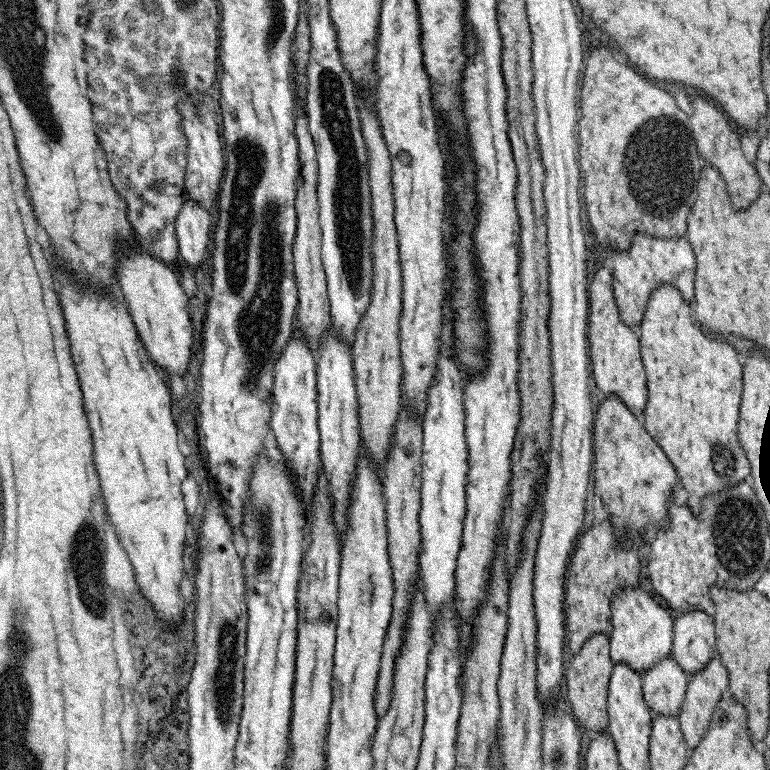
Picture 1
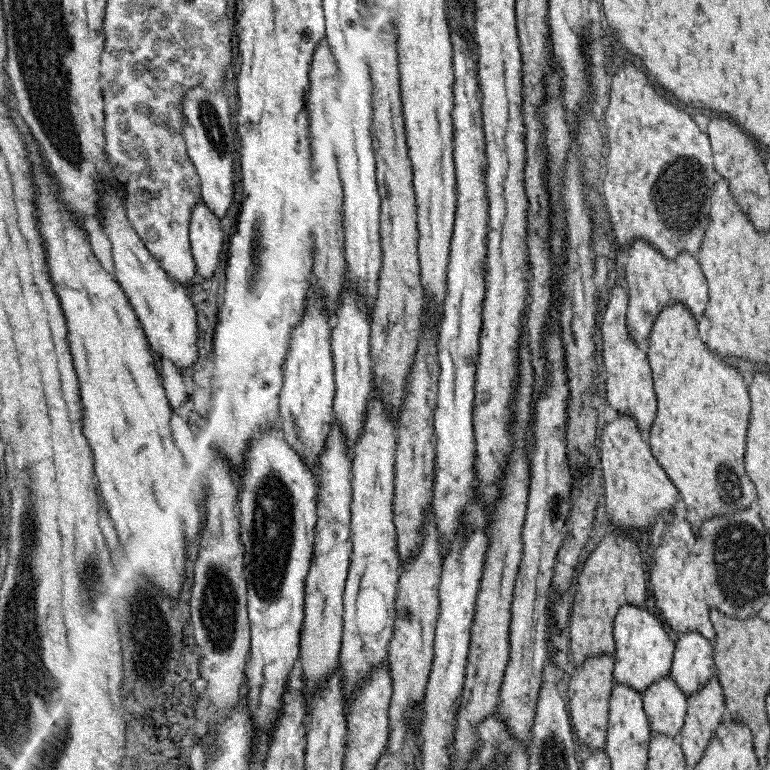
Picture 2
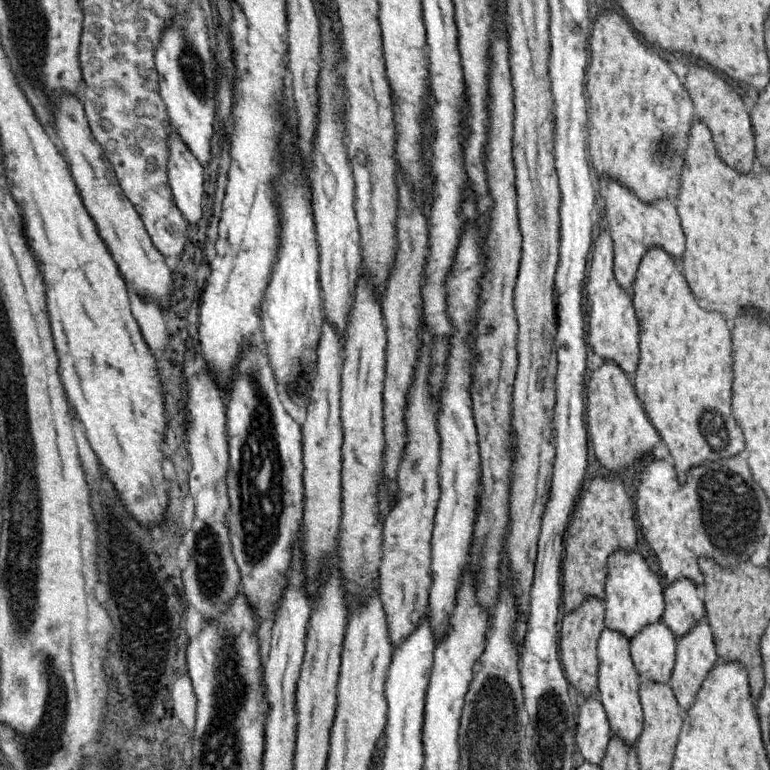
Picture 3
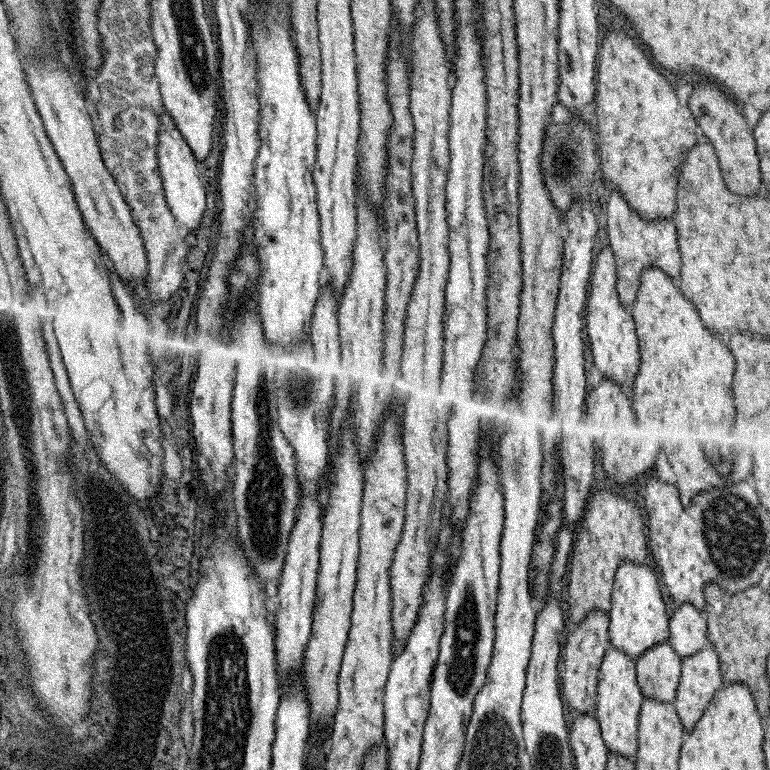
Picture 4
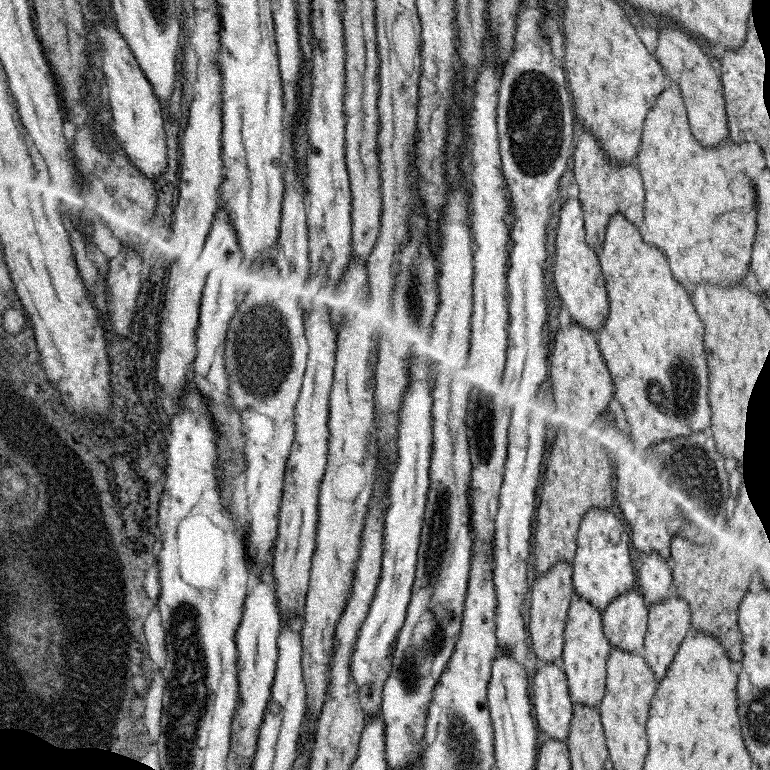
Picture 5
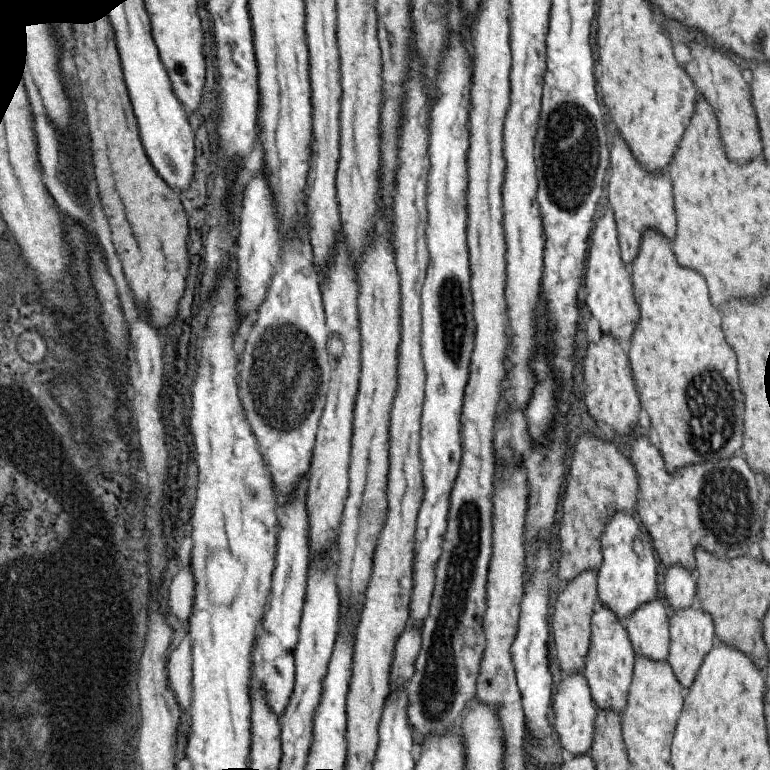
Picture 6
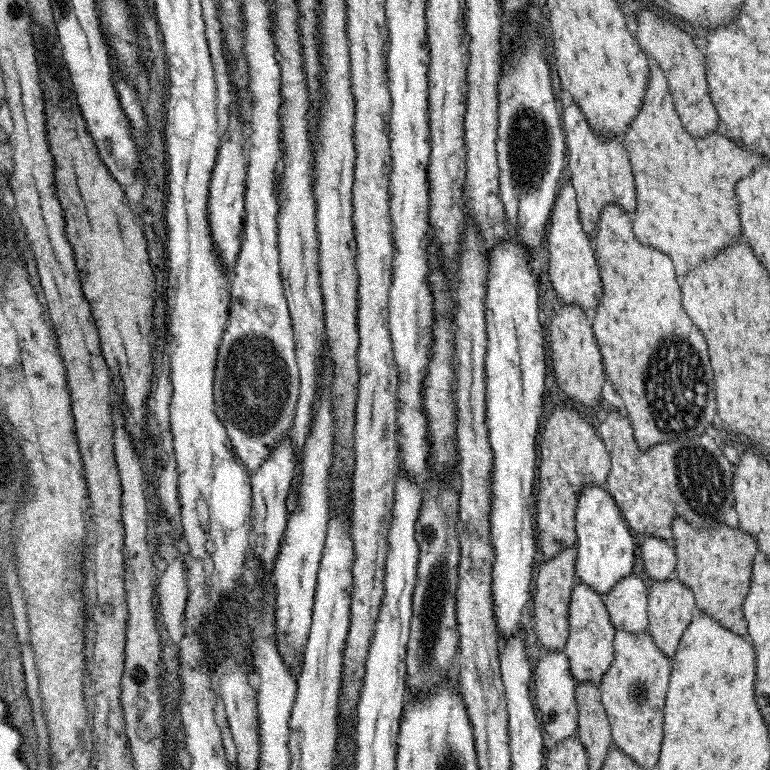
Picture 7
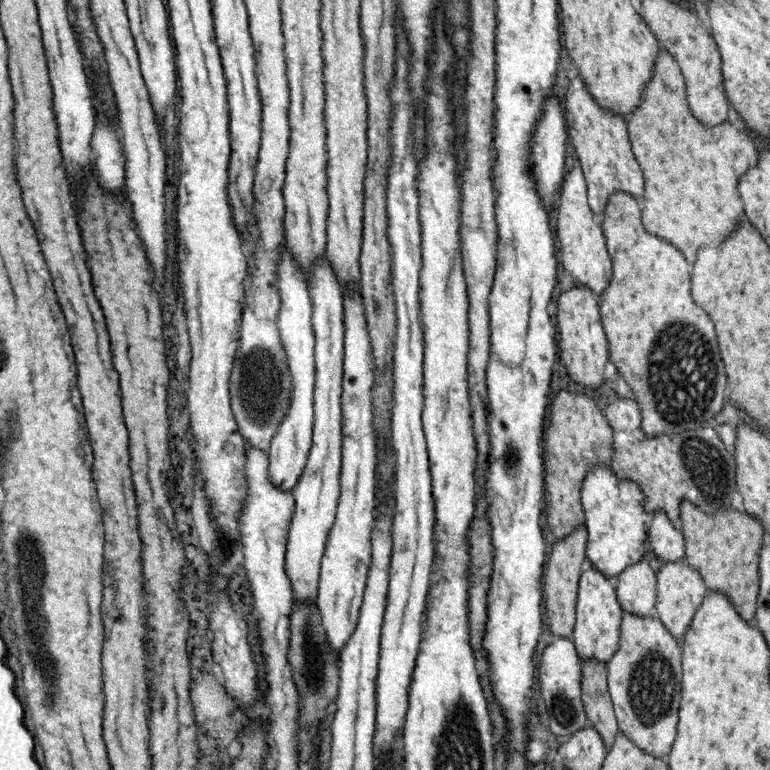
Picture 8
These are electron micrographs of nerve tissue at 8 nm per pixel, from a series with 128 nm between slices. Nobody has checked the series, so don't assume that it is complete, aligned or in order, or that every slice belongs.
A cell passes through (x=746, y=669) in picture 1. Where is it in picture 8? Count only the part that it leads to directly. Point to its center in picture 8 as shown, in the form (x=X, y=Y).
(x=723, y=546)

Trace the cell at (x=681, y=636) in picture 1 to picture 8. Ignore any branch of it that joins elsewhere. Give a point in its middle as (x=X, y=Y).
(x=666, y=540)

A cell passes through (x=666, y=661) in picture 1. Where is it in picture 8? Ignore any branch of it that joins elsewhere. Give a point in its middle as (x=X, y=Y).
(x=635, y=587)

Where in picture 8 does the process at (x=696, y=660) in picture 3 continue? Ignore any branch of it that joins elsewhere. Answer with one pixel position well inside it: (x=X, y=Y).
(x=679, y=590)

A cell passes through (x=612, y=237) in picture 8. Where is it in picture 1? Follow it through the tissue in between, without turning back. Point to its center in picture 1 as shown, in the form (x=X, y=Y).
(x=692, y=382)

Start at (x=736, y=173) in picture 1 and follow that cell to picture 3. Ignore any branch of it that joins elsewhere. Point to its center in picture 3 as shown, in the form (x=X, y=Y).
(x=720, y=107)

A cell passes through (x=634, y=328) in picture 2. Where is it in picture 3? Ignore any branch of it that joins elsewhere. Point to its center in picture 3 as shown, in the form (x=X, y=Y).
(x=634, y=227)

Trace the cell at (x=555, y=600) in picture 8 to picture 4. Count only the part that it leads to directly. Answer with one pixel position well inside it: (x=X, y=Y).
(x=581, y=658)

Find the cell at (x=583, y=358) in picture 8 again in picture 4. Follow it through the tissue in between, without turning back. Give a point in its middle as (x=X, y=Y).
(x=628, y=444)

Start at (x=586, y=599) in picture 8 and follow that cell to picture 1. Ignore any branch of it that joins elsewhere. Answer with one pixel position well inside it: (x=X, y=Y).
(x=629, y=719)

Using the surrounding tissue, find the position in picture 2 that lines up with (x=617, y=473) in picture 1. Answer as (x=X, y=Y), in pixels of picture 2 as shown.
(x=629, y=510)

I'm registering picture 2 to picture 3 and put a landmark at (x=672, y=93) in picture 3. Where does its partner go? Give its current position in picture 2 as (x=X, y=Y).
(x=689, y=129)

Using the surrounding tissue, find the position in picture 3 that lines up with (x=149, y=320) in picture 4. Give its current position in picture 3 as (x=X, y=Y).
(x=145, y=293)

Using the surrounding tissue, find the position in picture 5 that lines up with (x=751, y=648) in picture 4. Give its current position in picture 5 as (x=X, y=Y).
(x=721, y=618)

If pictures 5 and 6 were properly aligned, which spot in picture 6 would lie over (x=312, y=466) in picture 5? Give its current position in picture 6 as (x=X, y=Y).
(x=338, y=495)

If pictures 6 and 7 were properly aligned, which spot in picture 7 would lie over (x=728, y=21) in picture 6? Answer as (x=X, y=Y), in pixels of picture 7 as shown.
(x=682, y=10)

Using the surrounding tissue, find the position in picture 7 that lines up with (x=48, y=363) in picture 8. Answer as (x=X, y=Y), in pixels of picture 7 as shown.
(x=37, y=360)

